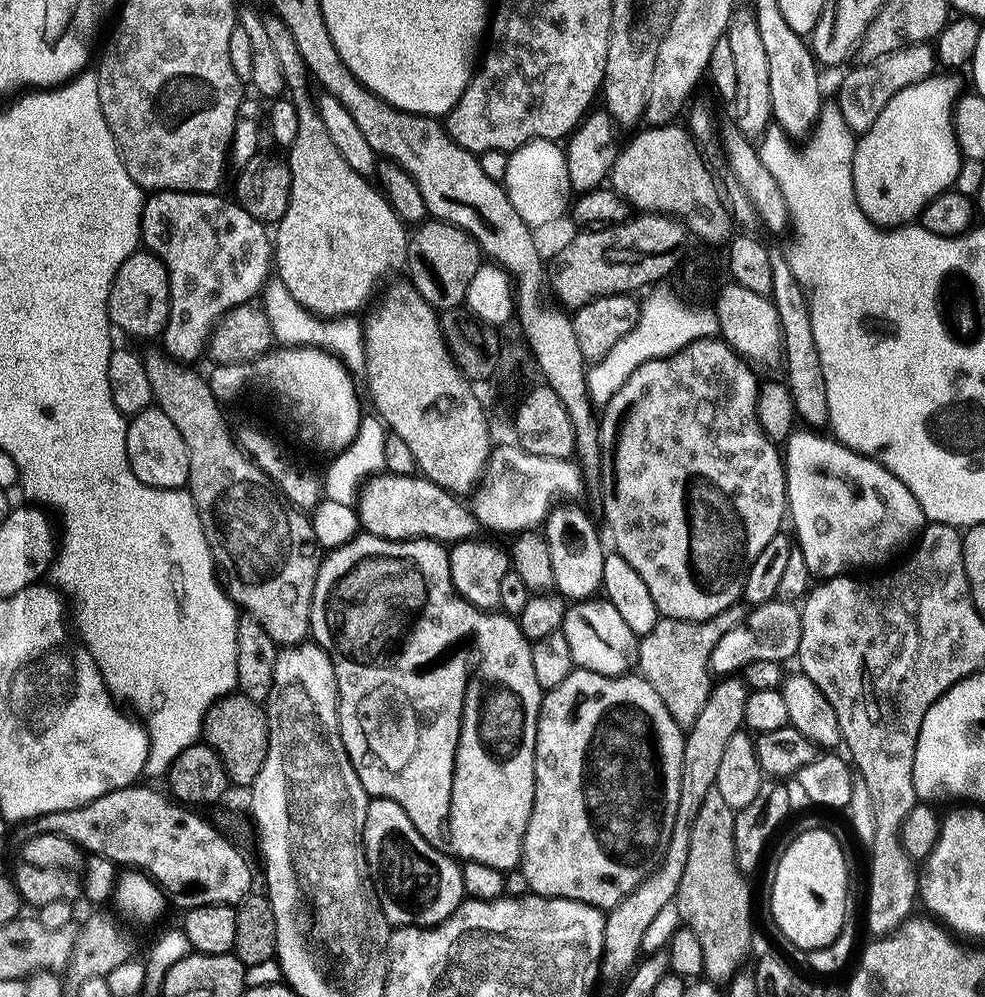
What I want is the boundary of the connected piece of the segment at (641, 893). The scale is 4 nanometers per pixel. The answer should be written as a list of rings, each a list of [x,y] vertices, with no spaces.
[[[682,814],[682,818],[677,818],[674,822],[673,828],[669,833],[666,847],[663,853],[664,865],[660,870],[651,873],[647,880],[641,884],[640,888],[632,892],[626,899],[619,904],[618,907],[609,911],[606,917],[605,928],[605,952],[602,960],[601,977],[606,981],[620,980],[623,981],[639,963],[642,951],[639,952],[648,936],[648,932],[667,907],[670,908],[671,904],[675,901],[677,890],[680,888],[682,874],[685,873],[686,863],[689,862],[690,838],[692,837],[692,826],[688,823],[688,816]]]

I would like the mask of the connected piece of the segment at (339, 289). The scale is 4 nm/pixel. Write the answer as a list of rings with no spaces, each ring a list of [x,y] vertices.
[[[279,18],[269,19],[266,30],[278,53],[278,59],[282,61],[282,74],[286,74],[288,83],[287,91],[298,106],[300,119],[298,138],[286,156],[293,188],[290,190],[289,209],[274,232],[274,268],[279,283],[290,290],[294,302],[298,302],[313,316],[352,318],[360,314],[356,312],[362,311],[364,307],[367,309],[373,303],[371,300],[376,287],[391,272],[407,265],[410,232],[398,214],[394,214],[390,202],[379,187],[369,177],[358,174],[354,166],[342,158],[338,146],[334,146],[334,138],[330,138],[330,130],[326,130],[326,122],[322,122],[320,117],[317,101],[308,97],[310,73],[298,50],[298,42],[294,42],[294,34],[290,34],[284,21]]]

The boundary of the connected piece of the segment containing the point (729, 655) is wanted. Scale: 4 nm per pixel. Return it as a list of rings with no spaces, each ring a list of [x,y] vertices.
[[[775,600],[755,611],[752,610],[746,621],[736,629],[730,630],[713,652],[711,671],[720,678],[732,678],[754,662],[774,662],[786,664],[799,655],[802,640],[801,609],[791,601]]]

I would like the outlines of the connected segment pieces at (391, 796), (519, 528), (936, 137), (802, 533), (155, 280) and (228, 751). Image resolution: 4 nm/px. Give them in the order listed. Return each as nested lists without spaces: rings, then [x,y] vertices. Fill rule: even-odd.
[[[358,534],[348,544],[343,544],[341,548],[333,548],[320,561],[320,569],[318,570],[318,578],[314,588],[314,606],[312,607],[312,634],[311,639],[319,644],[321,648],[327,652],[328,657],[332,660],[332,665],[336,671],[336,685],[340,691],[340,733],[342,734],[342,742],[346,746],[346,754],[350,758],[350,762],[354,766],[354,770],[358,774],[358,778],[362,782],[362,786],[367,790],[369,797],[378,800],[389,800],[390,802],[398,802],[398,806],[402,806],[402,810],[406,810],[406,814],[410,814],[410,822],[418,820],[418,812],[424,812],[424,800],[418,800],[416,792],[418,784],[416,780],[436,780],[436,766],[446,766],[446,756],[454,756],[454,766],[456,766],[456,806],[454,806],[454,834],[452,834],[452,844],[454,850],[458,850],[455,857],[460,862],[471,862],[481,864],[482,866],[490,866],[494,870],[505,874],[511,874],[512,871],[521,867],[524,858],[524,839],[526,838],[526,830],[530,826],[530,818],[534,810],[534,802],[536,801],[536,735],[538,734],[538,722],[540,721],[540,708],[544,705],[546,691],[538,684],[537,671],[534,668],[533,641],[526,638],[526,634],[522,634],[519,619],[508,616],[500,616],[496,612],[481,612],[475,608],[470,602],[466,602],[456,592],[456,587],[452,581],[450,574],[450,558],[448,557],[449,549],[443,544],[437,544],[434,540],[383,540],[377,536],[369,536],[367,534]],[[470,800],[484,800],[484,806],[474,808],[470,806]]]
[[[519,446],[497,447],[492,453],[490,467],[475,493],[476,518],[487,527],[489,524],[500,532],[512,532],[511,534],[539,529],[552,513],[557,503],[556,496],[561,496],[564,499],[561,501],[564,502],[579,501],[576,499],[584,492],[584,479],[585,473],[572,460],[538,458]]]
[[[936,74],[931,79],[921,82],[918,85],[910,86],[908,89],[902,90],[894,99],[889,102],[889,105],[882,110],[881,116],[874,122],[873,128],[859,137],[856,145],[856,157],[854,158],[854,190],[858,198],[858,206],[862,210],[862,214],[866,214],[866,218],[871,224],[876,225],[881,230],[891,230],[894,228],[902,228],[911,225],[913,222],[919,221],[924,211],[931,204],[941,199],[945,195],[944,192],[956,179],[960,176],[960,164],[962,165],[962,157],[960,147],[956,141],[954,134],[954,126],[952,125],[952,113],[956,111],[956,101],[962,95],[960,84],[956,80],[951,80],[951,75]]]
[[[806,428],[797,429],[788,439],[788,443],[784,448],[785,457],[785,476],[788,482],[788,503],[790,520],[794,522],[794,533],[798,550],[803,554],[806,565],[808,566],[811,575],[820,580],[836,579],[839,576],[847,575],[852,569],[849,568],[864,568],[866,566],[874,566],[889,558],[890,554],[900,551],[904,546],[909,546],[923,533],[927,527],[928,519],[925,511],[922,510],[921,503],[914,498],[914,494],[910,493],[909,488],[901,482],[900,479],[892,471],[886,470],[876,460],[872,460],[858,452],[849,450],[840,441],[833,437],[822,436],[814,430]]]
[[[153,252],[134,253],[118,270],[108,299],[108,318],[117,333],[125,332],[136,340],[163,337],[170,318],[170,274]]]
[[[243,694],[223,696],[206,714],[203,739],[216,751],[225,768],[229,781],[244,790],[256,783],[262,766],[266,766],[266,754],[270,734],[268,733],[268,714],[265,705],[246,698]]]

